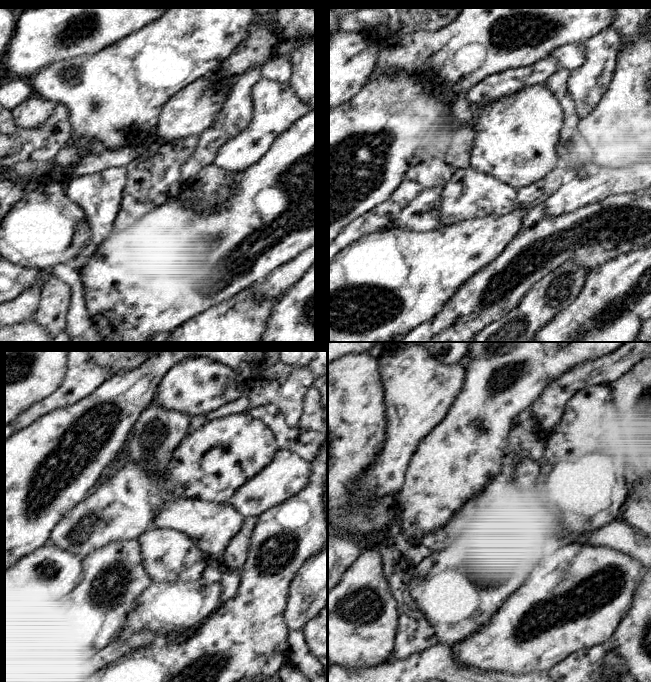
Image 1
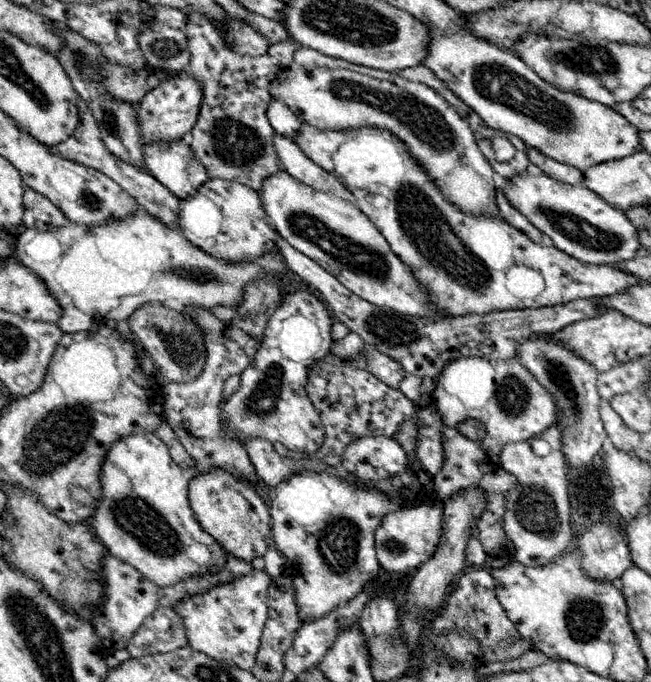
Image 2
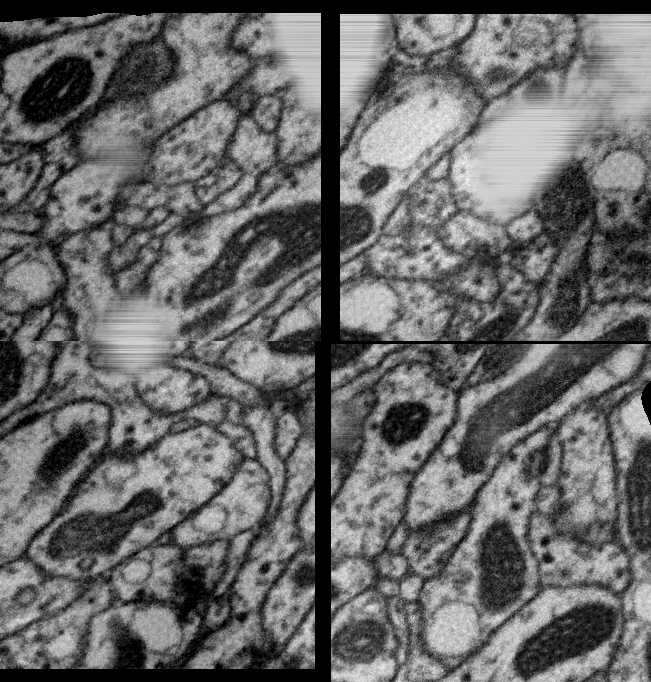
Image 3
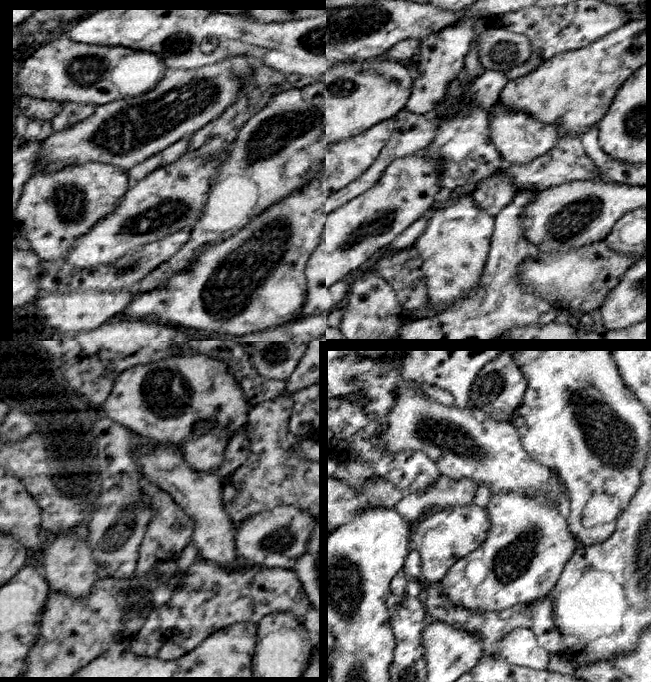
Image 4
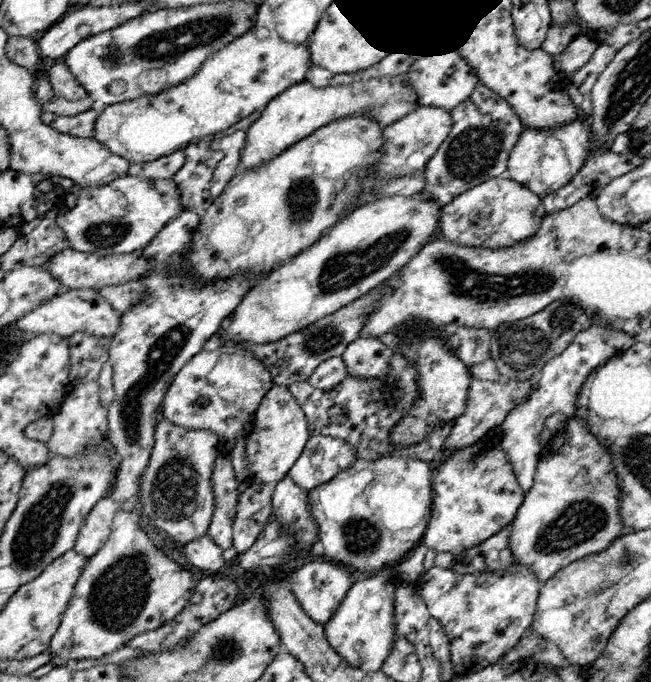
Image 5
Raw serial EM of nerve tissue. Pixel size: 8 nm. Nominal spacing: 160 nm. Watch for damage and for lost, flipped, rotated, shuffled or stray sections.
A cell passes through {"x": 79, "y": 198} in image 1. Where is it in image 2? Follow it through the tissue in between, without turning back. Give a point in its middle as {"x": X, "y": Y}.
{"x": 564, "y": 173}

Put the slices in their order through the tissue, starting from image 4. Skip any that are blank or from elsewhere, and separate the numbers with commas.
4, 2, 5, 1, 3

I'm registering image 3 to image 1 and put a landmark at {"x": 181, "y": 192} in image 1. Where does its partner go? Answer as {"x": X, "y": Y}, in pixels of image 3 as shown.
{"x": 175, "y": 238}

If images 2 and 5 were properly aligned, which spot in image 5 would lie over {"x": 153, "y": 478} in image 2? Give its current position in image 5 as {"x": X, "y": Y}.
{"x": 552, "y": 486}

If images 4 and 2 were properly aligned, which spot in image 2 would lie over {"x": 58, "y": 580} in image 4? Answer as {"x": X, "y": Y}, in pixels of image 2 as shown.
{"x": 611, "y": 589}

